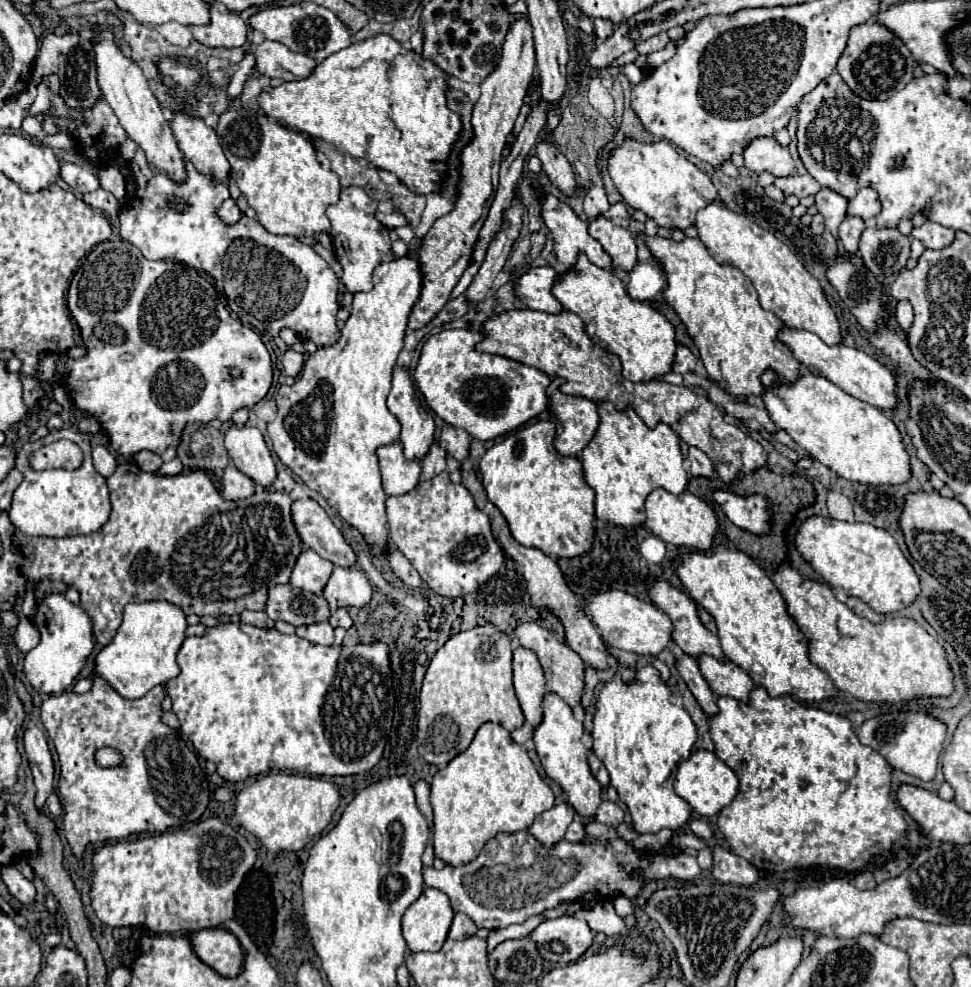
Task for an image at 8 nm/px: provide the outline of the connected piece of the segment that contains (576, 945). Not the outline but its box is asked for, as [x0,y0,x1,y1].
[530,916,592,966]

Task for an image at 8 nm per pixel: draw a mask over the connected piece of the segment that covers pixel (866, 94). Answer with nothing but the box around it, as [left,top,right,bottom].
[836,22,916,100]

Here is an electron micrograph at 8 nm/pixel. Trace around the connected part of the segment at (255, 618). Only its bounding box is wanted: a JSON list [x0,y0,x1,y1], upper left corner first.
[240,610,274,628]

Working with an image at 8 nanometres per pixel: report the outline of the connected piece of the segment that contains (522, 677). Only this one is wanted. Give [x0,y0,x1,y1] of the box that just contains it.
[514,646,546,726]

